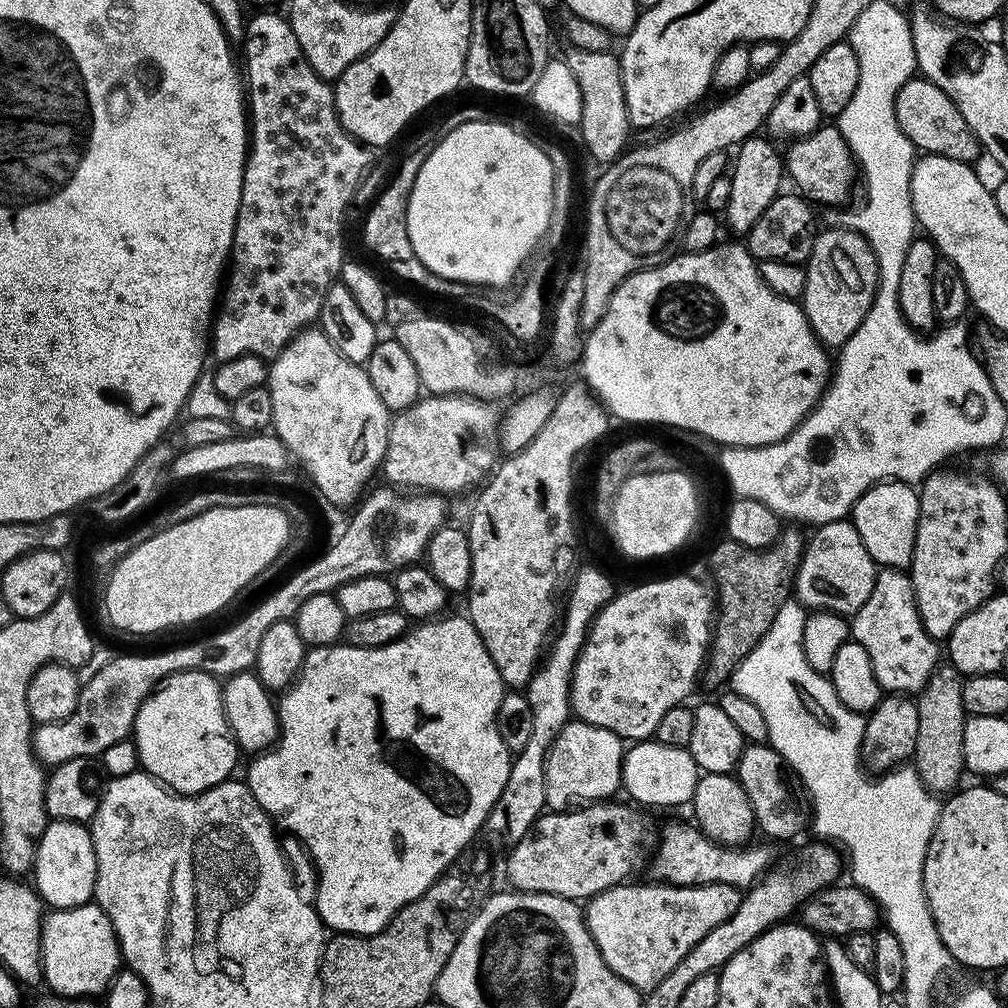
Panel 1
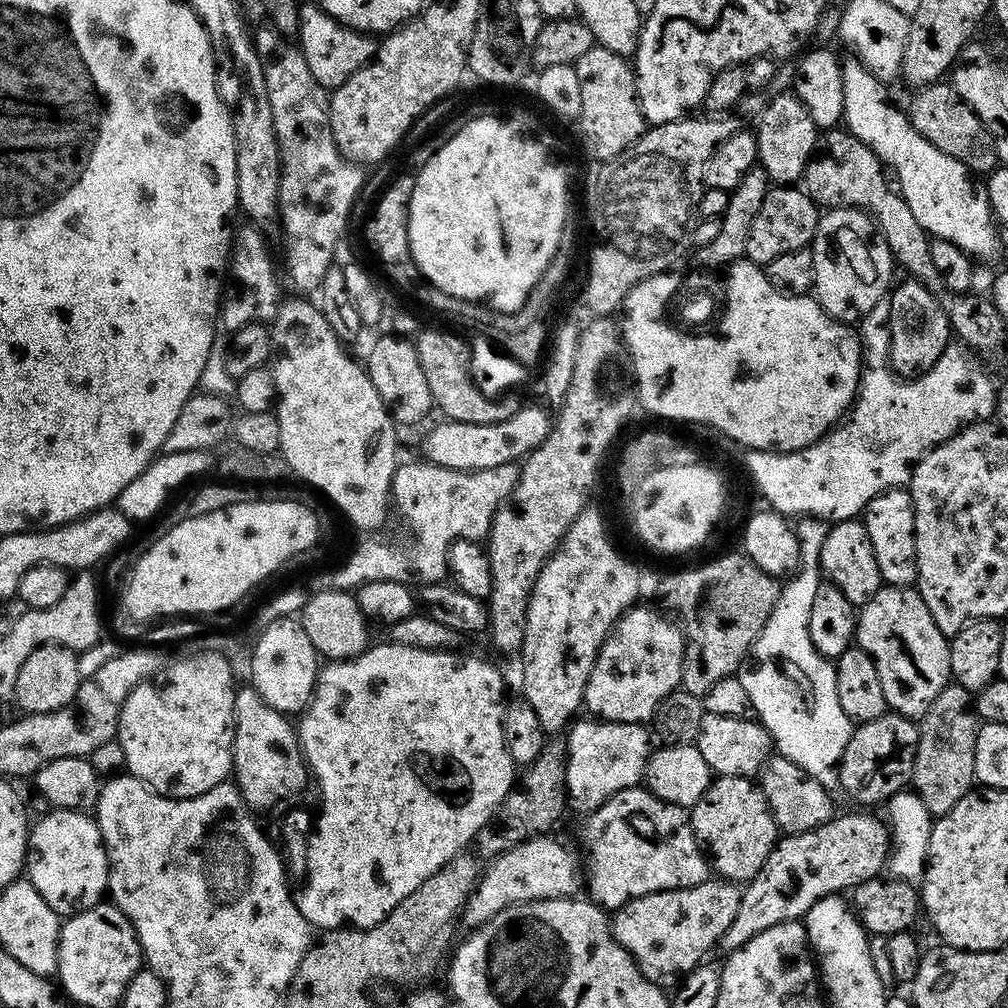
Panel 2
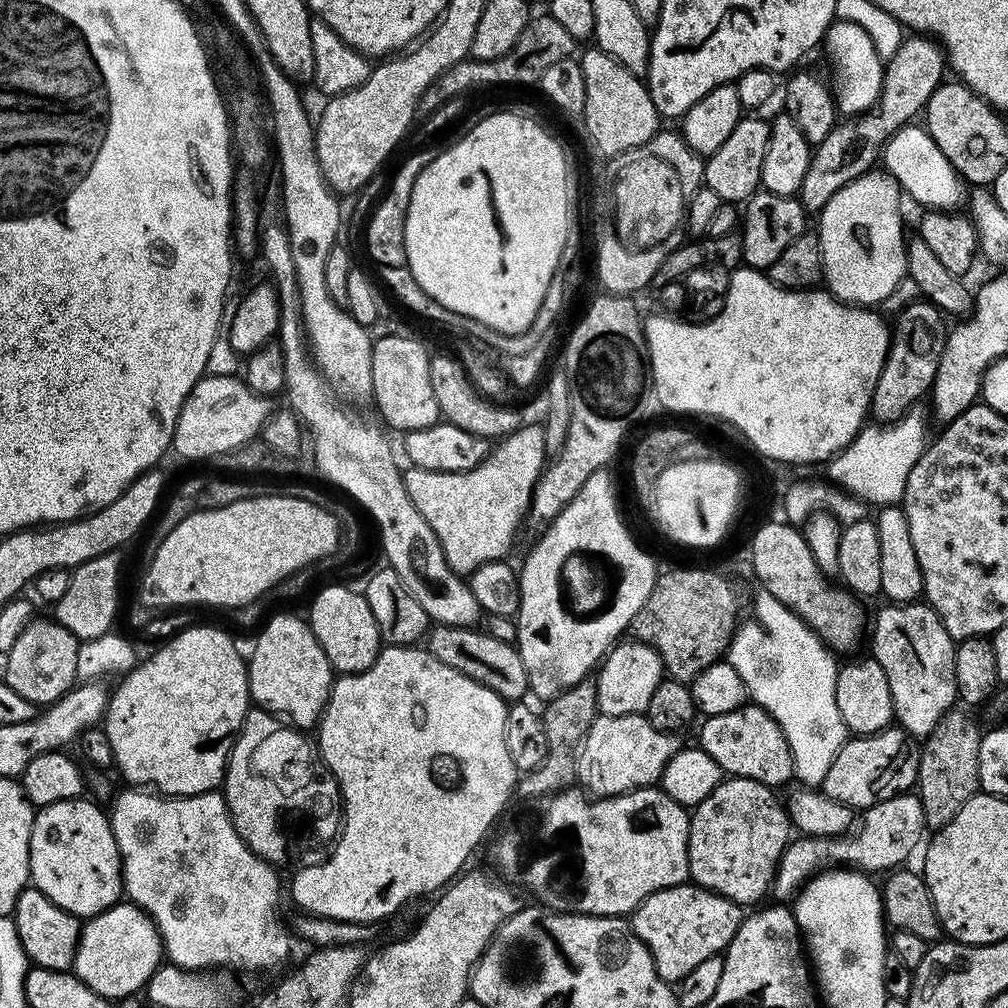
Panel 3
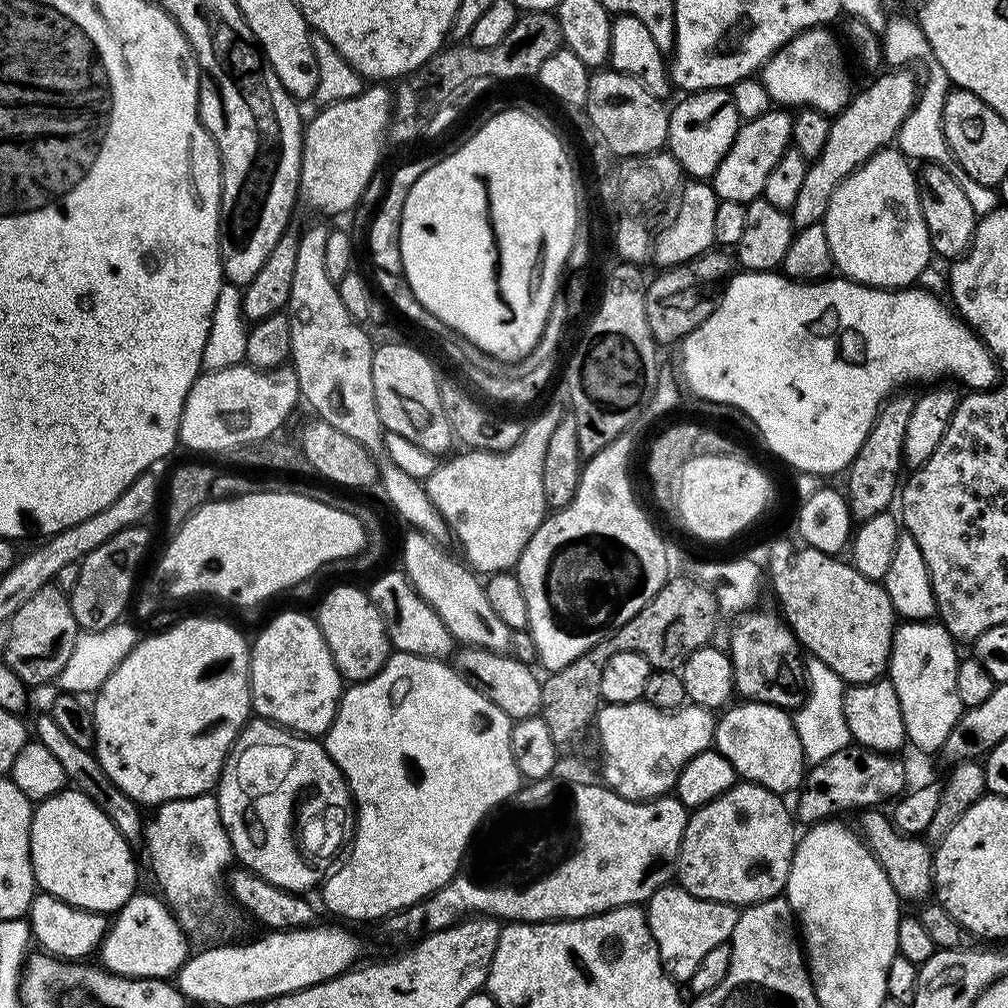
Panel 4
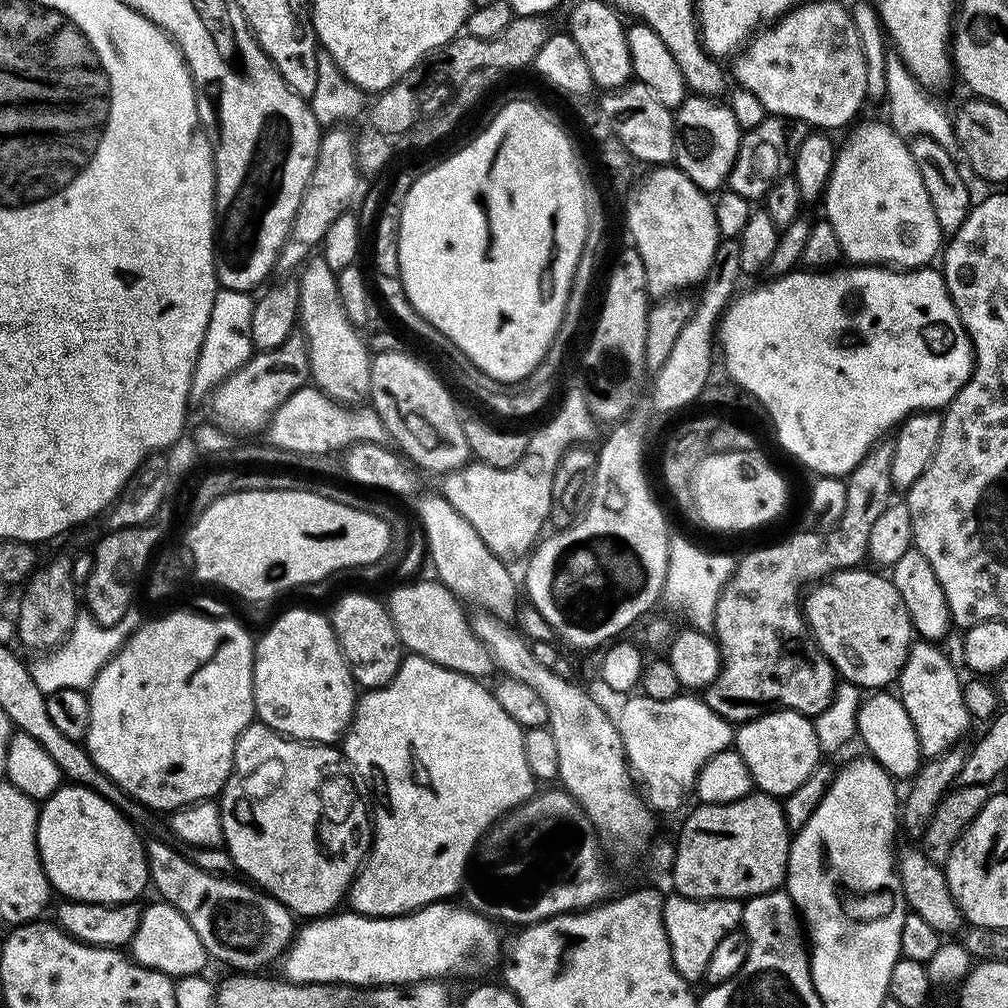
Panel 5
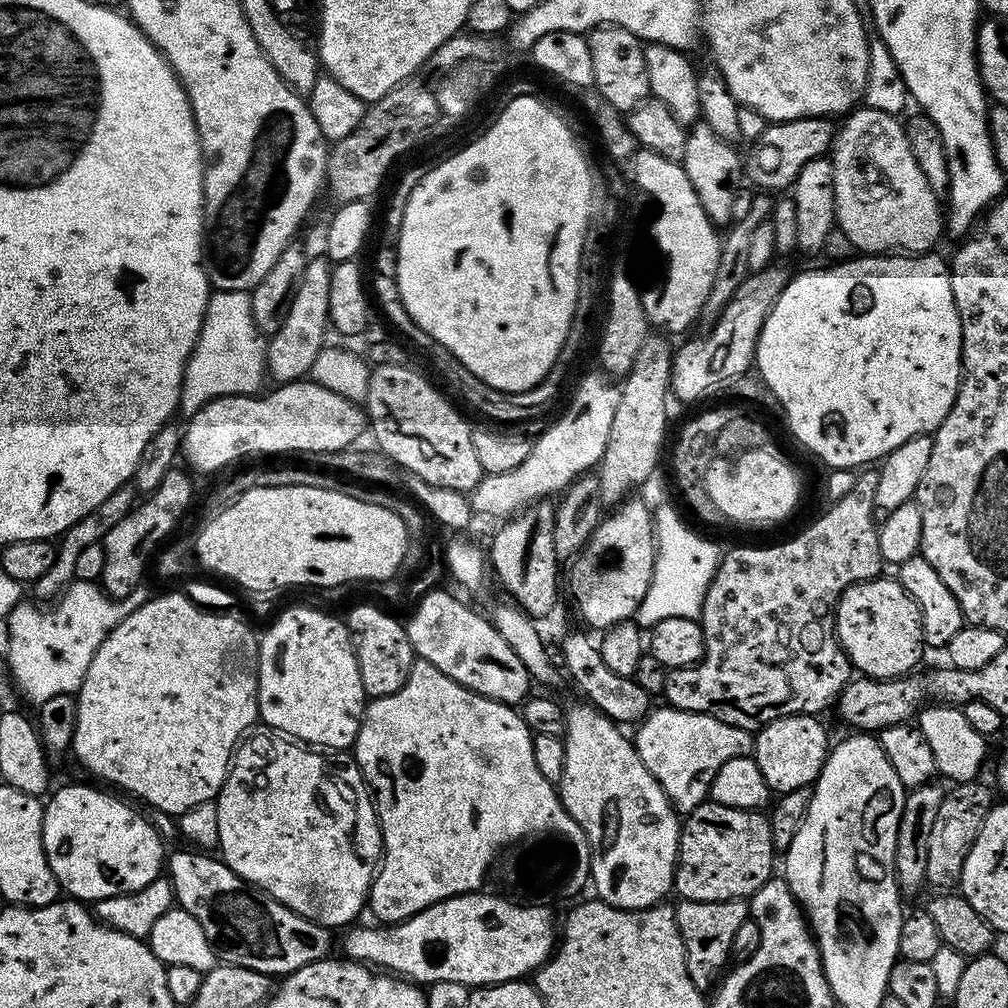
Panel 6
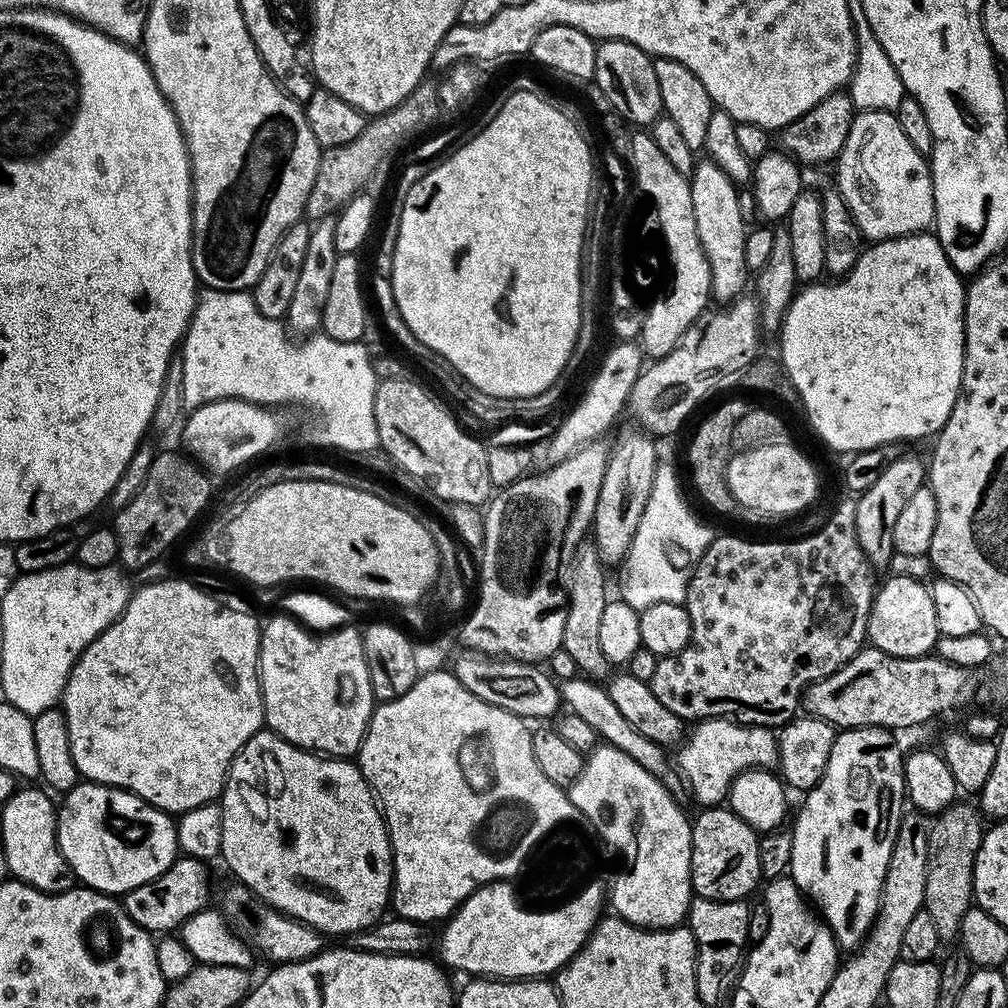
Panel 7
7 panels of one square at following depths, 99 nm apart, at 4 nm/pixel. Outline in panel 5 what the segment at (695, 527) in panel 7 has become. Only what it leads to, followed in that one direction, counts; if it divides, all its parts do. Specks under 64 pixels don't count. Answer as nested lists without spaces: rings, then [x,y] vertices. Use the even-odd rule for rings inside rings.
[[[688,540],[671,541],[668,549],[668,573],[662,593],[663,603],[682,606],[682,610],[691,627],[700,633],[713,633],[714,610],[717,600],[734,567],[733,557],[719,556],[716,552],[707,552]]]

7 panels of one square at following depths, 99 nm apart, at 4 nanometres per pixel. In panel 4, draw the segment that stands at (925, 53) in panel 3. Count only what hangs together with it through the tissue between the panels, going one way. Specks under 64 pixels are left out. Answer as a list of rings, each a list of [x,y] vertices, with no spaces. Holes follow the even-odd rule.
[[[907,67],[884,70],[877,80],[872,80],[864,89],[857,91],[848,105],[831,117],[830,134],[826,134],[826,146],[822,154],[811,161],[806,170],[806,179],[798,189],[798,199],[790,209],[793,229],[799,230],[823,221],[830,206],[834,190],[856,168],[862,167],[874,153],[887,148],[895,141],[902,122],[910,114],[918,95],[918,78]]]

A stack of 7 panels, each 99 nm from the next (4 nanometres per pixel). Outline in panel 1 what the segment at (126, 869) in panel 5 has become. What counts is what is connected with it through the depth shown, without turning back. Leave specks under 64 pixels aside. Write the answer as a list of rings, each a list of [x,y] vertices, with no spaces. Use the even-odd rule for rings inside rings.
[[[52,820],[36,843],[34,887],[49,909],[77,908],[96,895],[96,851],[91,831],[74,820]]]

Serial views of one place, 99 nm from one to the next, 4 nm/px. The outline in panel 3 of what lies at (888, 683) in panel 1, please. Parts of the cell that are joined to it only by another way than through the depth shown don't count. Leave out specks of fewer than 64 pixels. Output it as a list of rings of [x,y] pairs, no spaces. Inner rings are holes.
[[[927,602],[885,605],[876,616],[876,625],[870,628],[871,655],[886,670],[896,711],[895,723],[912,736],[927,738],[940,719],[953,711],[958,700],[954,678],[957,641],[946,634],[946,626],[942,626],[938,614]]]

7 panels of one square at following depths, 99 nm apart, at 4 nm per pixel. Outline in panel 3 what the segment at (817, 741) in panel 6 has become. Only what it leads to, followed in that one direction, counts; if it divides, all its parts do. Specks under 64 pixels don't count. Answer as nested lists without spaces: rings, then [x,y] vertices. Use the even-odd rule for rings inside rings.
[[[745,706],[738,710],[730,710],[730,714],[709,716],[703,723],[704,725],[700,728],[699,747],[703,748],[706,754],[710,754],[714,762],[718,762],[721,773],[729,777],[750,778],[754,782],[762,782],[773,790],[779,789],[779,784],[786,783],[788,779],[793,779],[792,751],[786,742],[786,734],[782,734],[778,722],[765,708]]]

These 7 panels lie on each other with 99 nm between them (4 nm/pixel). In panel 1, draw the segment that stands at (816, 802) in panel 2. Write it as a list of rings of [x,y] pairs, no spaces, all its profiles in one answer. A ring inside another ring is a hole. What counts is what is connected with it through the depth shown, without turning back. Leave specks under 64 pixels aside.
[[[749,743],[735,766],[734,775],[740,781],[746,798],[754,810],[756,827],[772,840],[792,840],[810,824],[810,801],[800,783],[800,777],[788,767],[787,762],[767,743]]]

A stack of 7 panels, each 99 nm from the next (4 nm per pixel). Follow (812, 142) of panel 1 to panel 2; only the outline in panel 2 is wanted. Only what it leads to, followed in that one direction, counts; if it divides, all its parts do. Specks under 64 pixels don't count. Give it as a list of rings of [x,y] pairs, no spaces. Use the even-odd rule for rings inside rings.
[[[828,130],[823,133],[815,154],[810,158],[802,187],[809,198],[821,209],[860,208],[872,217],[877,229],[884,235],[892,259],[905,268],[907,275],[922,282],[931,292],[940,294],[945,291],[938,269],[934,267],[934,258],[930,254],[932,240],[928,232],[914,218],[910,206],[906,206],[903,196],[888,189],[888,180],[884,177],[885,165],[854,134],[846,130]]]

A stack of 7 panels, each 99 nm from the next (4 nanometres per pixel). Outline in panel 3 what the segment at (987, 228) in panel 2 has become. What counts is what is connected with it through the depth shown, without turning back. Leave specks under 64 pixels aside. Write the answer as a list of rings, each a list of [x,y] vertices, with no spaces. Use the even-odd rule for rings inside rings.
[[[833,20],[824,33],[822,48],[828,51],[828,60],[832,63],[830,87],[836,97],[839,111],[845,117],[858,116],[876,107],[876,100],[882,90],[885,61],[876,53],[874,42],[862,26],[845,20]],[[905,126],[888,137],[882,153],[883,167],[891,174],[905,193],[908,192],[928,210],[956,210],[965,203],[965,181],[950,166],[946,154],[938,150],[934,138],[930,138],[928,129],[923,126]]]

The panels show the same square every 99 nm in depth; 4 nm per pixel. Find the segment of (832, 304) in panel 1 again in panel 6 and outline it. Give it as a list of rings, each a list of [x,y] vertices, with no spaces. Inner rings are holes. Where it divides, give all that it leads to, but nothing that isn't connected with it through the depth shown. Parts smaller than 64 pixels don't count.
[[[865,106],[847,113],[848,120],[839,125],[834,147],[830,152],[834,170],[834,202],[836,203],[836,227],[846,234],[853,249],[864,254],[928,254],[945,231],[946,220],[942,215],[941,201],[930,190],[914,154],[910,154],[910,142],[906,142],[903,123],[895,115]]]

